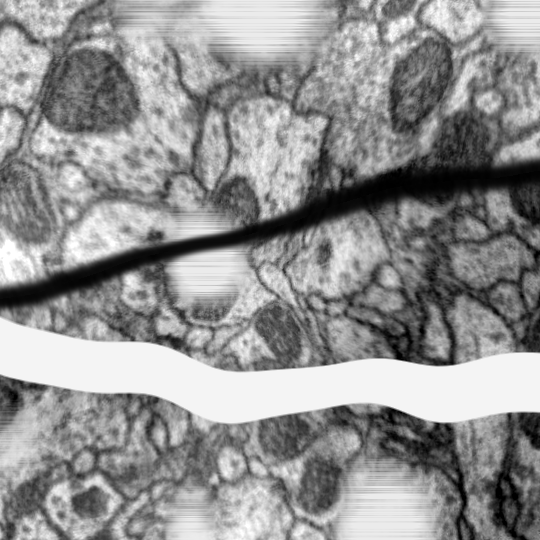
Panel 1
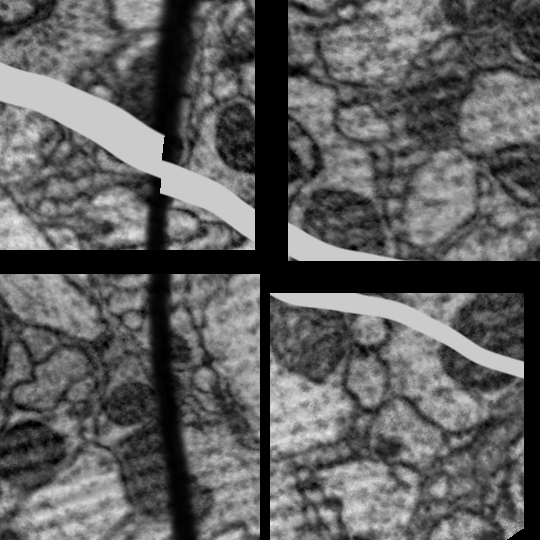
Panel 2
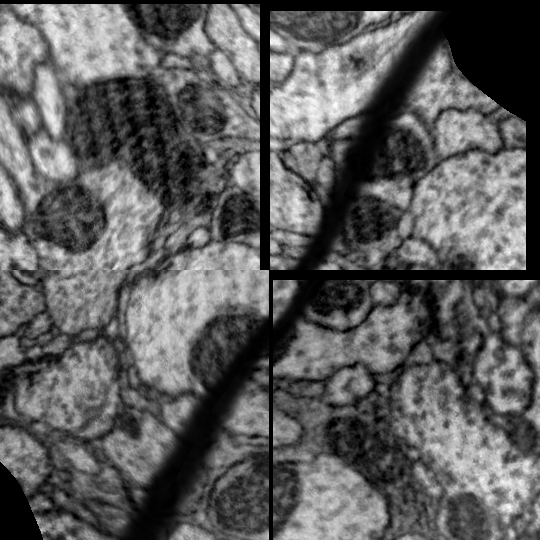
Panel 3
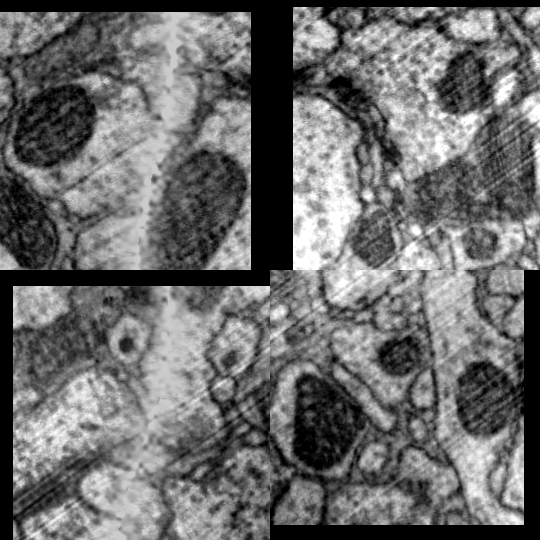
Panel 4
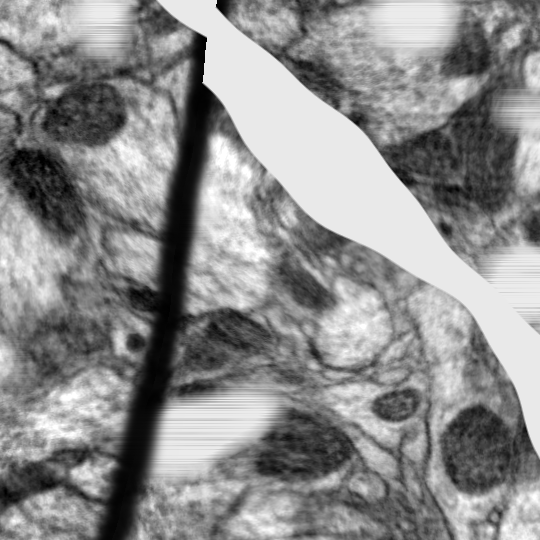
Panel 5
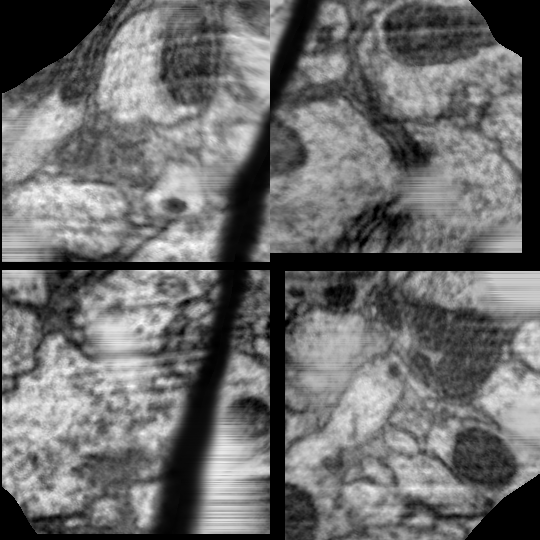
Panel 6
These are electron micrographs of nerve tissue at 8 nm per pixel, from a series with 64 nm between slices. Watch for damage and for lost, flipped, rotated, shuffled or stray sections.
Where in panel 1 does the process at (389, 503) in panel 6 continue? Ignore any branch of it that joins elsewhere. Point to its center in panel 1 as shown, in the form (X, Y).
(533, 283)

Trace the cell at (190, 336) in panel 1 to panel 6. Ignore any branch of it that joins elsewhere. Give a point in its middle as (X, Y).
(198, 307)

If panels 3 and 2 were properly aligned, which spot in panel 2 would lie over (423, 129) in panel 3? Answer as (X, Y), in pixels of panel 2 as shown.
(131, 48)

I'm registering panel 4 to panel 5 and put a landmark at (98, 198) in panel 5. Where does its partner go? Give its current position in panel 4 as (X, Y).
(74, 208)

